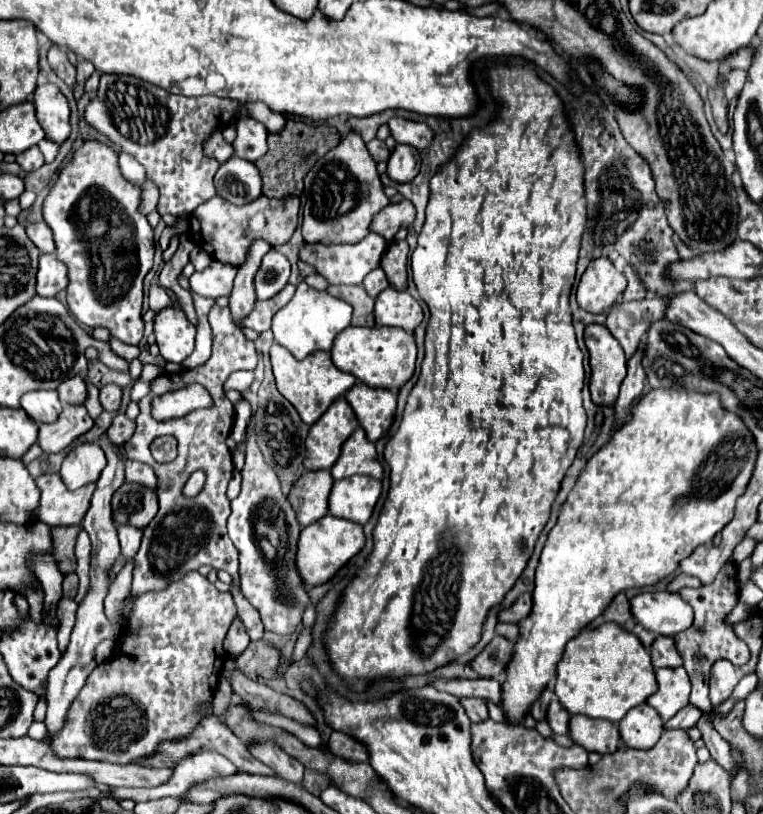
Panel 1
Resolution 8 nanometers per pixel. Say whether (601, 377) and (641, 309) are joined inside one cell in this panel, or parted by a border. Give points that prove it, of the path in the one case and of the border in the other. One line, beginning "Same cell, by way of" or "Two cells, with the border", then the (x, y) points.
Two cells, with the border (605, 325), (610, 334), (619, 342), (627, 361)

